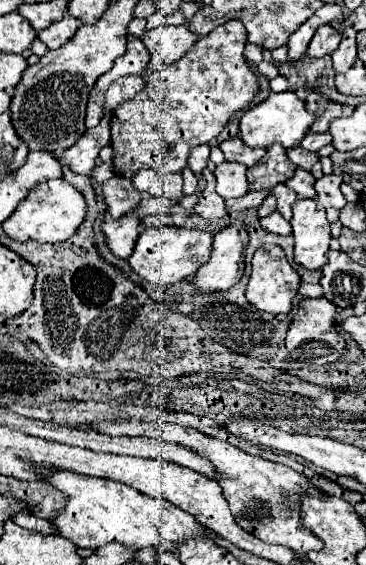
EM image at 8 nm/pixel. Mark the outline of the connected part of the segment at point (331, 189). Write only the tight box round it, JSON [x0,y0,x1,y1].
[315,175,347,209]

